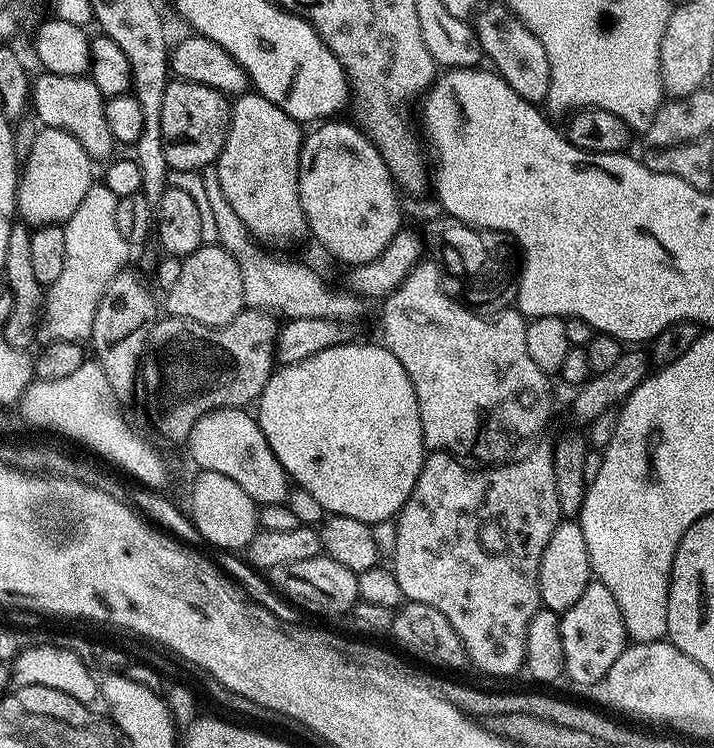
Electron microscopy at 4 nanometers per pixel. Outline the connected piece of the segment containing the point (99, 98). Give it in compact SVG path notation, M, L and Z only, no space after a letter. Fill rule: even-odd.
M41 71L39 75L30 84L30 104L34 112L36 108L35 119L45 128L66 130L66 134L78 138L78 142L82 142L82 150L86 150L93 161L107 161L113 155L111 152L117 151L118 145L114 134L110 134L104 109L106 97L98 90L98 86L94 86L87 75L67 76L45 71Z

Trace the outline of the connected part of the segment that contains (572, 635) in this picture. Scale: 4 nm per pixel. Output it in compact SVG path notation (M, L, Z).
M589 582L586 590L582 590L582 598L570 606L560 618L560 629L562 630L562 654L564 655L564 676L572 679L576 684L596 684L607 677L610 666L618 662L618 654L622 654L628 647L628 631L622 622L622 610L618 610L618 602L614 594L605 584L599 582Z

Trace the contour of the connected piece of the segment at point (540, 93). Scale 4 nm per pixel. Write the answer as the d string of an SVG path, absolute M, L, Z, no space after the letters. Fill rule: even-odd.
M481 3L474 13L476 37L480 43L480 51L487 63L514 90L514 94L526 98L526 102L537 106L548 99L548 91L552 85L550 78L550 62L546 58L546 46L538 42L536 35L512 13L507 3Z

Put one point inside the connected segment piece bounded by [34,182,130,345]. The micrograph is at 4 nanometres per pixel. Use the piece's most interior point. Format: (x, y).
(95, 251)

